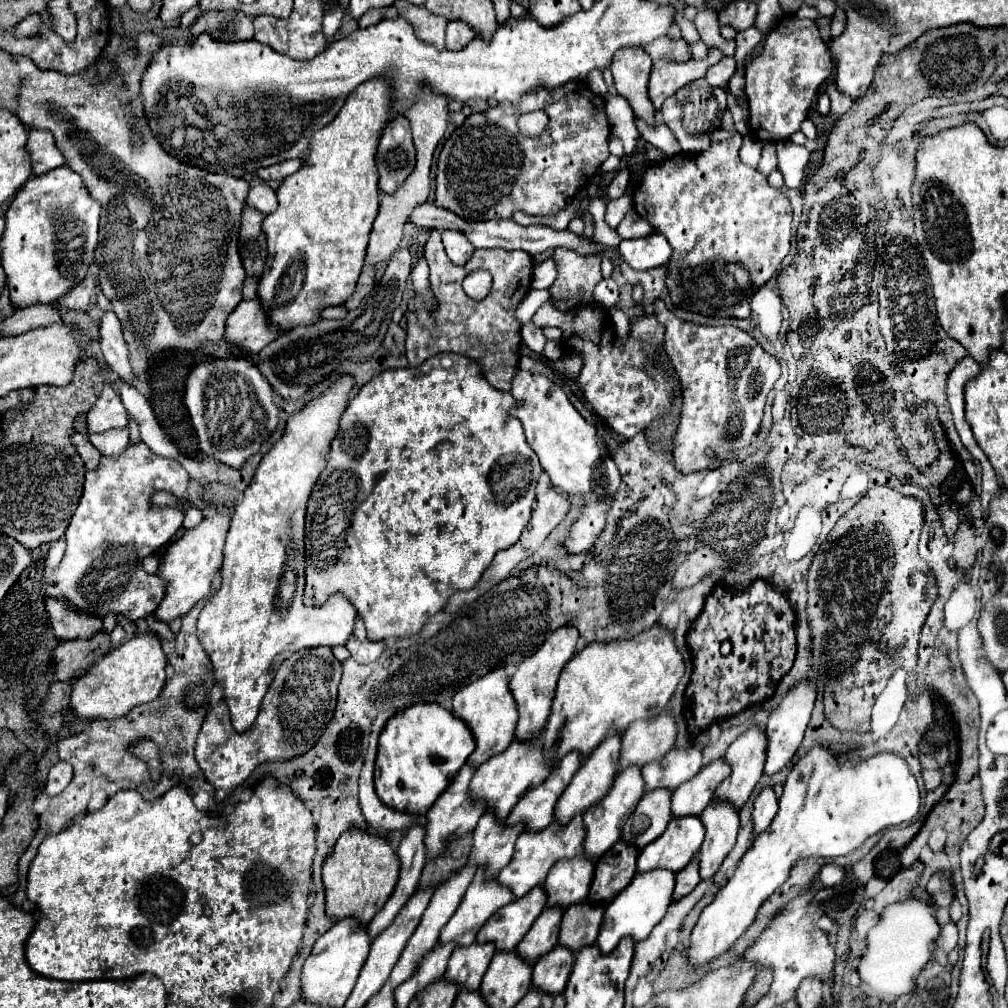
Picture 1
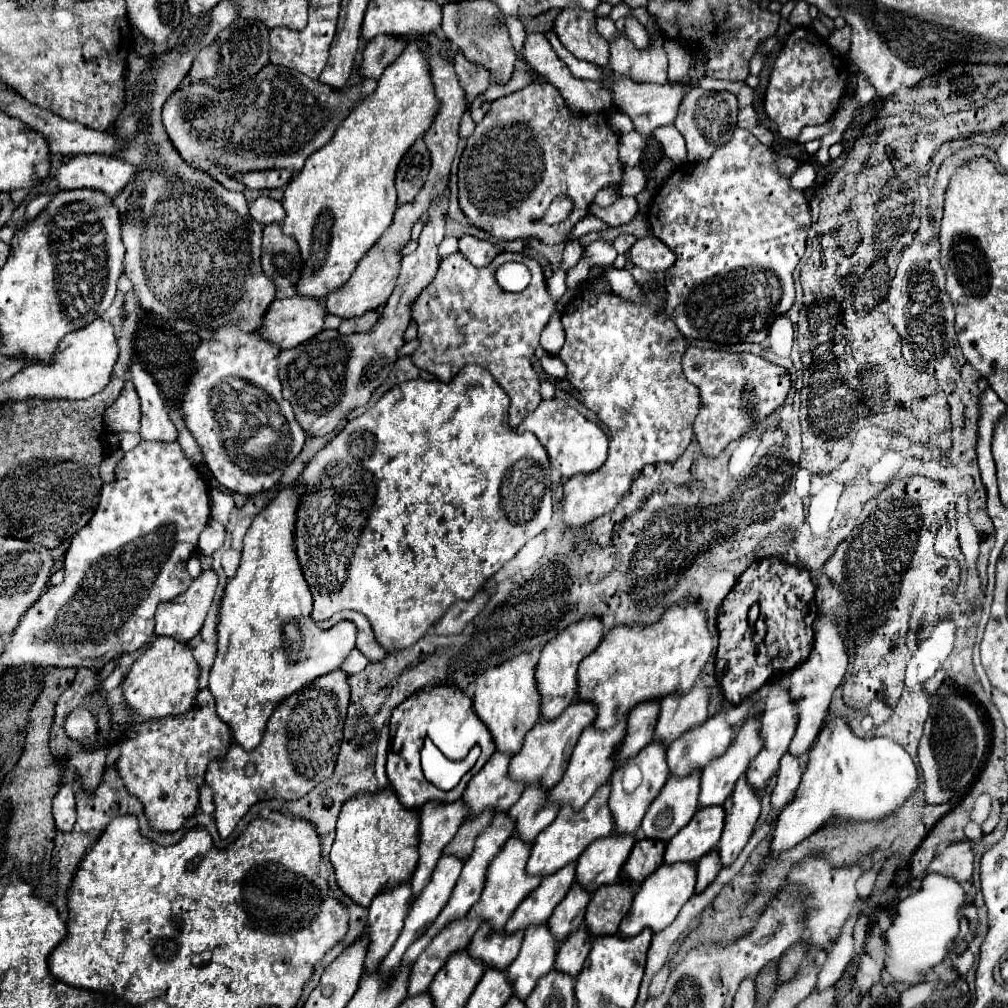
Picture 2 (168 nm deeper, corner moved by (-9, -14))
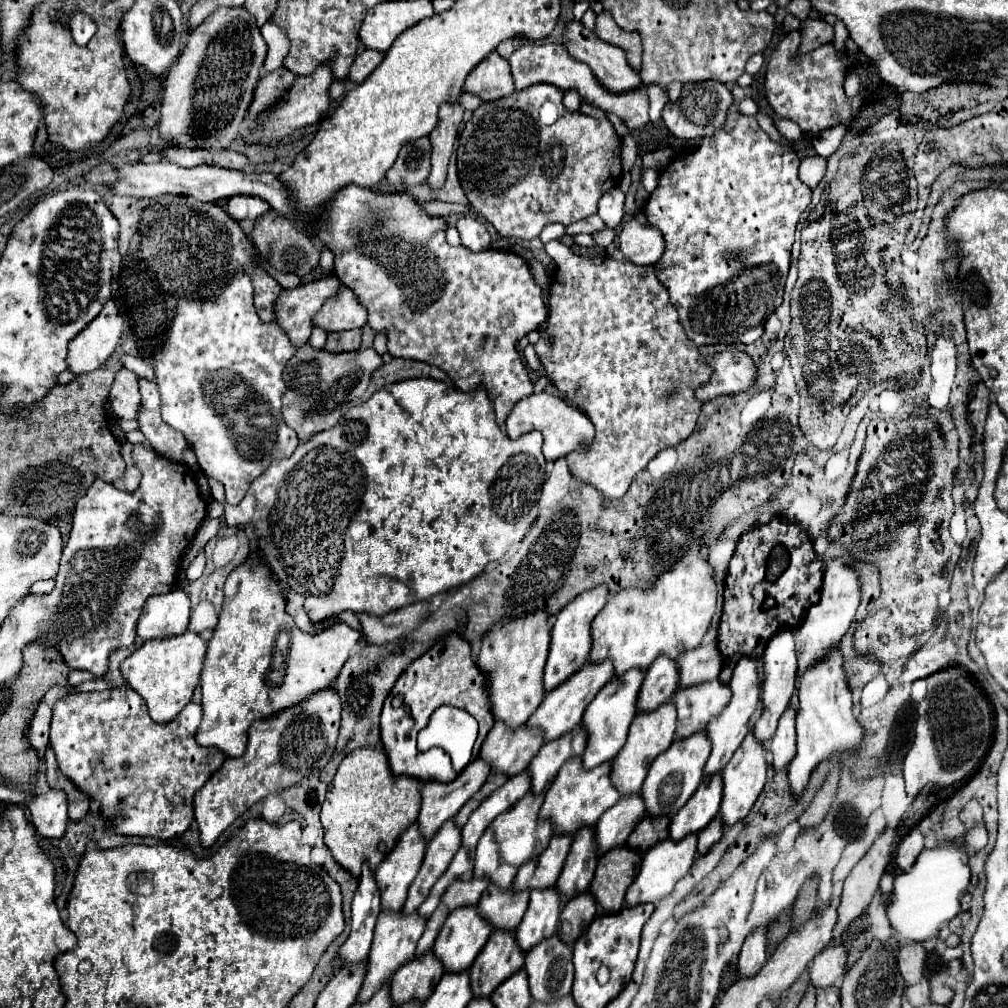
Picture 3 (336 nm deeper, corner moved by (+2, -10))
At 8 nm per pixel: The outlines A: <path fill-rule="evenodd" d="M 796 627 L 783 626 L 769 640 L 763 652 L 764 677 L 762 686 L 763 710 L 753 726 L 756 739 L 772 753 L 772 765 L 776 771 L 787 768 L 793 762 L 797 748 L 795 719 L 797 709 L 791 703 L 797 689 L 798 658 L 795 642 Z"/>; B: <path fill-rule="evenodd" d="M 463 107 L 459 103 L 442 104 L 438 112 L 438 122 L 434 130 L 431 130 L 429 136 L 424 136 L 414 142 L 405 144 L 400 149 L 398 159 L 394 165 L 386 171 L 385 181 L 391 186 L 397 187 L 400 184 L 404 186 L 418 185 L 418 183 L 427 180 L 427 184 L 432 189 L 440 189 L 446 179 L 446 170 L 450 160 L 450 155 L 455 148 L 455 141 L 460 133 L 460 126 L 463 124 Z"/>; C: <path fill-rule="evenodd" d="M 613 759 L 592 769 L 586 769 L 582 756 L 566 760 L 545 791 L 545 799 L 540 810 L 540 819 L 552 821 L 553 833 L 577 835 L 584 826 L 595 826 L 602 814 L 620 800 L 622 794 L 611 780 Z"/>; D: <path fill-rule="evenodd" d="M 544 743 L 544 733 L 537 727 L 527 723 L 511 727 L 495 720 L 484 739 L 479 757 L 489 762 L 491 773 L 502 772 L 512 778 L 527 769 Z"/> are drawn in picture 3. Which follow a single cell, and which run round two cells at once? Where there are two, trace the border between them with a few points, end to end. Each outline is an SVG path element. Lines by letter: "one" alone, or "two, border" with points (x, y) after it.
A: two, border (791, 704), (778, 719), (773, 735), (769, 739), (768, 747)
B: two, border (429, 136), (431, 154), (430, 171), (427, 179)
C: one
D: one

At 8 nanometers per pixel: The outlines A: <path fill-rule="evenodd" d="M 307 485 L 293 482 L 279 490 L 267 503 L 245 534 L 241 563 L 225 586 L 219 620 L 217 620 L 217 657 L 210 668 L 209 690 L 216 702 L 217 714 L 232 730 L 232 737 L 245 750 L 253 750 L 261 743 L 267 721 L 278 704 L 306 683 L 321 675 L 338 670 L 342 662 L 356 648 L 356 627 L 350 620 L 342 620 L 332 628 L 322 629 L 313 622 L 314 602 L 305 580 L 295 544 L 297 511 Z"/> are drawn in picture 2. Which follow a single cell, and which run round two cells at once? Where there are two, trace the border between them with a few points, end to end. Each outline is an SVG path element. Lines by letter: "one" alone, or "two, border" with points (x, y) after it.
A: one

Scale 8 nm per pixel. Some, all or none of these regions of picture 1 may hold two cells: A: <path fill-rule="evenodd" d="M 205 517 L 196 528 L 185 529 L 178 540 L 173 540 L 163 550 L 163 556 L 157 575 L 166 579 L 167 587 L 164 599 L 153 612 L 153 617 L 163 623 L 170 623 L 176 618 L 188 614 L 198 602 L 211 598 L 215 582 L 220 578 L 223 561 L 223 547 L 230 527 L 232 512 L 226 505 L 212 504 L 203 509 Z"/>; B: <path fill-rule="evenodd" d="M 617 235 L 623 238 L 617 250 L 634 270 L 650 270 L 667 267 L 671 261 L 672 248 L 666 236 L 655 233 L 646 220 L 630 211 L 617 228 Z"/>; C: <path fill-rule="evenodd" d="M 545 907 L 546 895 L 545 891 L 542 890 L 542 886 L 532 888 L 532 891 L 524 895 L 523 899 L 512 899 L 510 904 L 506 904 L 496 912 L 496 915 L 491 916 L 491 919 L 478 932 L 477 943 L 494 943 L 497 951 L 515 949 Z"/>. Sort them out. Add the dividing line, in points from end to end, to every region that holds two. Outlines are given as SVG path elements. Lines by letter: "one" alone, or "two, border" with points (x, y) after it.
A: one
B: two, border (655, 233), (639, 237), (623, 239)
C: one

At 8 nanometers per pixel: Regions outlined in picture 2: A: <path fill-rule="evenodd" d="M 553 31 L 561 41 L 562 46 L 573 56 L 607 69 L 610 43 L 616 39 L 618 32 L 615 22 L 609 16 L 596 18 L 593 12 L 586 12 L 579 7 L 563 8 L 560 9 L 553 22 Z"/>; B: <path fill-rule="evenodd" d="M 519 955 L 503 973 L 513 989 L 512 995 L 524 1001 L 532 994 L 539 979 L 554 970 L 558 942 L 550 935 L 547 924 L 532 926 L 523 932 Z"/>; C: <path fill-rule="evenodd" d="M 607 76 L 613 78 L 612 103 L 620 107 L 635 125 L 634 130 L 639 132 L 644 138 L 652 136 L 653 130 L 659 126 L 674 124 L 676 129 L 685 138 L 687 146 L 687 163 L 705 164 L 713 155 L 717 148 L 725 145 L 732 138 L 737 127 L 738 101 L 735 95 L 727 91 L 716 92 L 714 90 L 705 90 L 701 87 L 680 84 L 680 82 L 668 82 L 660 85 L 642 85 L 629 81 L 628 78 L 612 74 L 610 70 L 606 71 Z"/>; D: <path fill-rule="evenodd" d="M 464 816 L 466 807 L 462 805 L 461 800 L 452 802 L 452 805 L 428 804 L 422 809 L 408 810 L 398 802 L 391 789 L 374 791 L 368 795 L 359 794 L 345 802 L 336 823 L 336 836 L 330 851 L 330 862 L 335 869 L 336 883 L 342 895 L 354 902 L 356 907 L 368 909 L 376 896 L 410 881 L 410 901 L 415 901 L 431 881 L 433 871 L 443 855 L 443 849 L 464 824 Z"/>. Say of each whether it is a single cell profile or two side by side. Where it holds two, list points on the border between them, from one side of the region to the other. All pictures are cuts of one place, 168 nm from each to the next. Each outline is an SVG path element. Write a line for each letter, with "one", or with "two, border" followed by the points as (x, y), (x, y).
A: two, border (596, 18), (595, 29), (609, 43)
B: one
C: two, border (690, 87), (680, 101), (675, 114), (675, 121)
D: two, border (418, 810), (417, 860), (410, 875), (410, 880)

